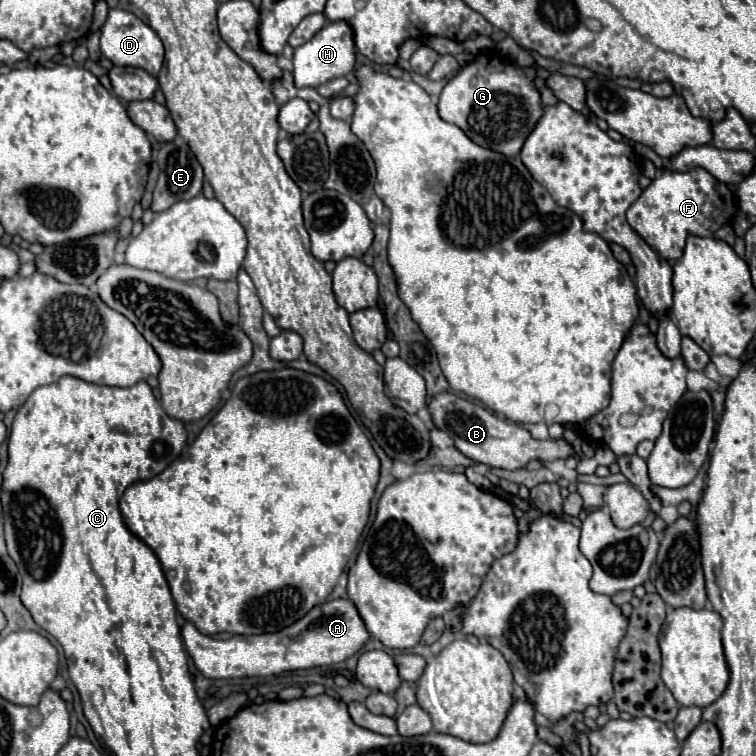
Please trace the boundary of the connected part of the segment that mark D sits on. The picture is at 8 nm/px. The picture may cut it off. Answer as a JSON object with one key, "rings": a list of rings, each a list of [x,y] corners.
{"rings":[[[112,8],[108,12],[108,20],[102,26],[102,36],[100,36],[100,50],[102,54],[114,64],[114,66],[132,66],[132,68],[142,68],[150,76],[158,76],[162,70],[164,62],[164,46],[162,40],[156,36],[156,32],[144,24],[138,16],[122,10],[122,8]]]}

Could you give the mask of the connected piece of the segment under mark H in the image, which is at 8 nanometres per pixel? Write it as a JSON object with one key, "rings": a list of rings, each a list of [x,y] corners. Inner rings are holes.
{"rings":[[[328,22],[312,40],[298,46],[294,50],[294,82],[298,88],[304,86],[320,86],[334,78],[346,76],[356,68],[356,46],[354,46],[354,30],[348,22]]]}

